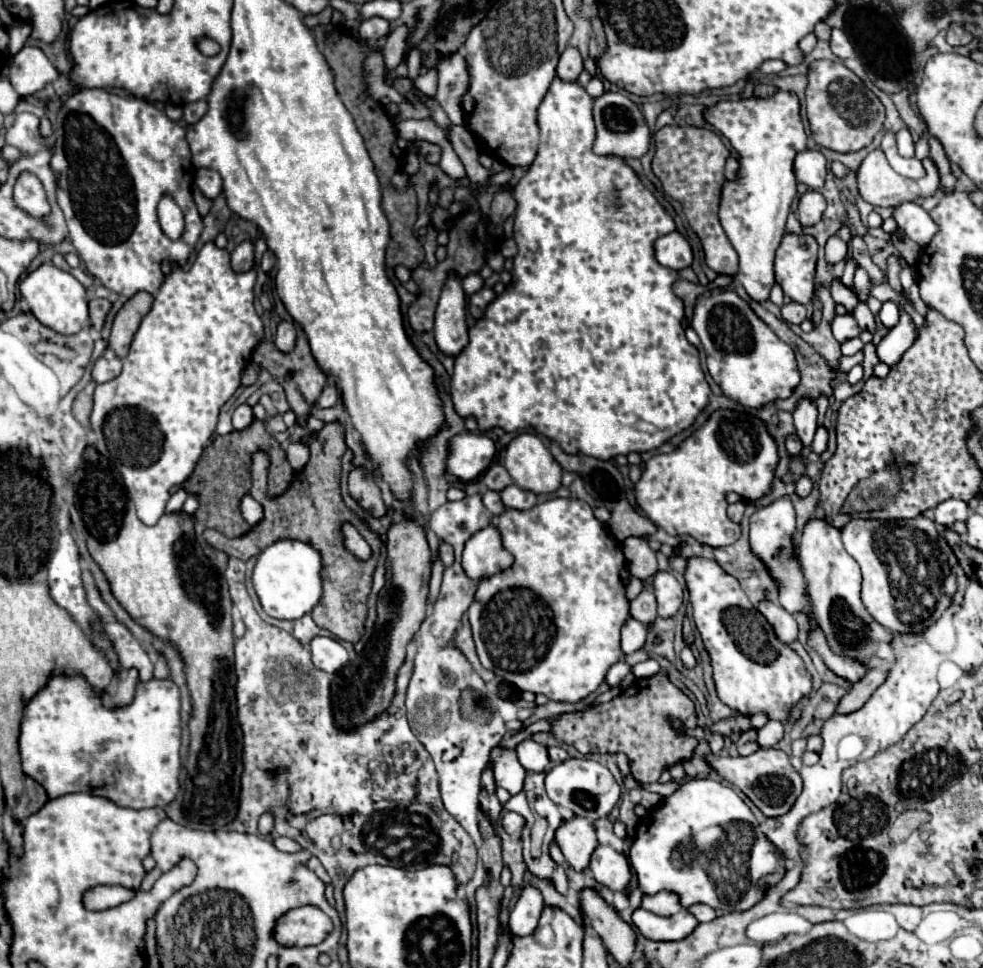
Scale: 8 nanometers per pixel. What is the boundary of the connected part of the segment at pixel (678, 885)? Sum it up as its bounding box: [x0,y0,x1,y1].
[629,777,783,911]

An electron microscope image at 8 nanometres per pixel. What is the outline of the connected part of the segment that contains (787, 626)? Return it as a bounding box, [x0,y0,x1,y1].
[757,601,797,643]

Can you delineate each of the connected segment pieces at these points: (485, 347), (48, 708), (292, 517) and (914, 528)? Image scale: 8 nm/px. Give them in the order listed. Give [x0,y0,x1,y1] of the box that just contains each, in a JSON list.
[[451,79,711,461],[21,675,181,809],[203,421,383,643],[841,515,957,633]]

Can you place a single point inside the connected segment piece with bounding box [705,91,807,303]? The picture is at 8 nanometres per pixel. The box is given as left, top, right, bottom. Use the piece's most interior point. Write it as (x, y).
(767, 133)

